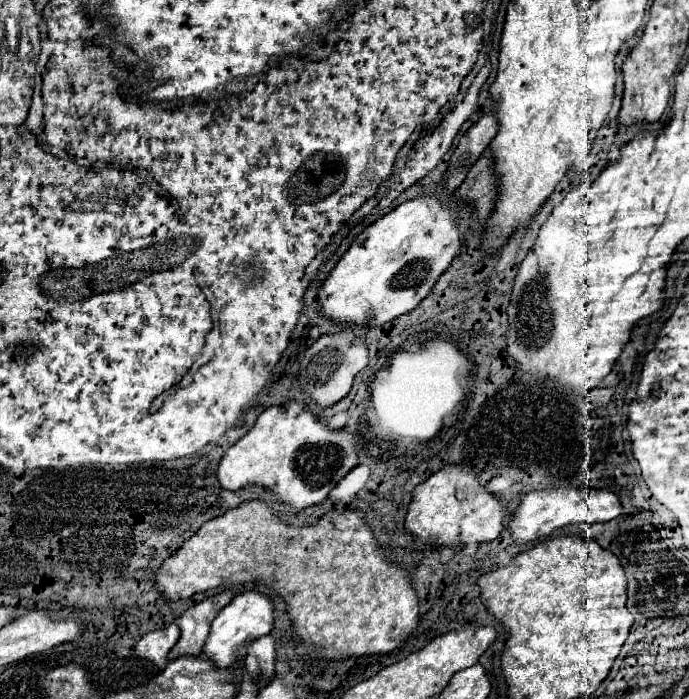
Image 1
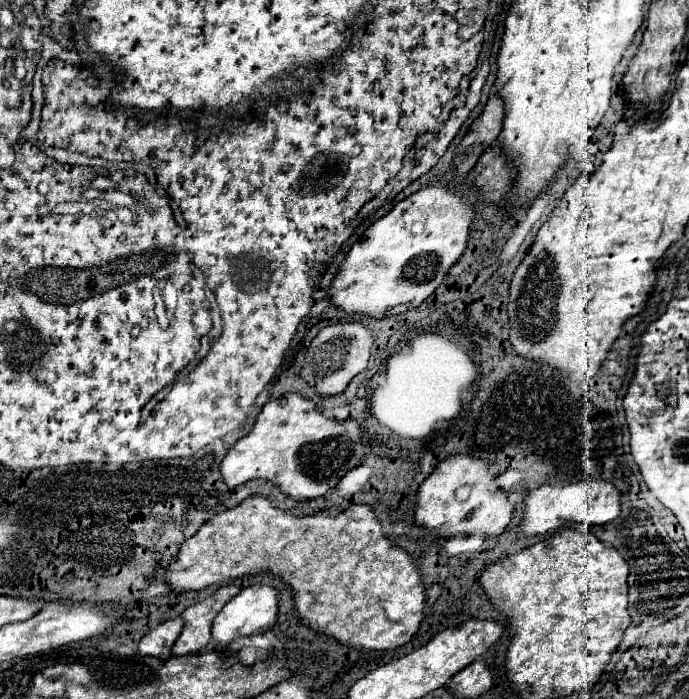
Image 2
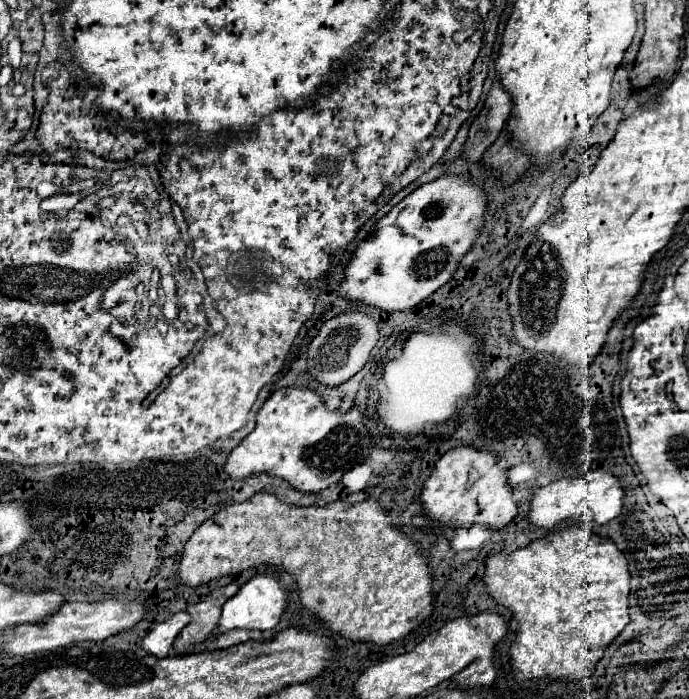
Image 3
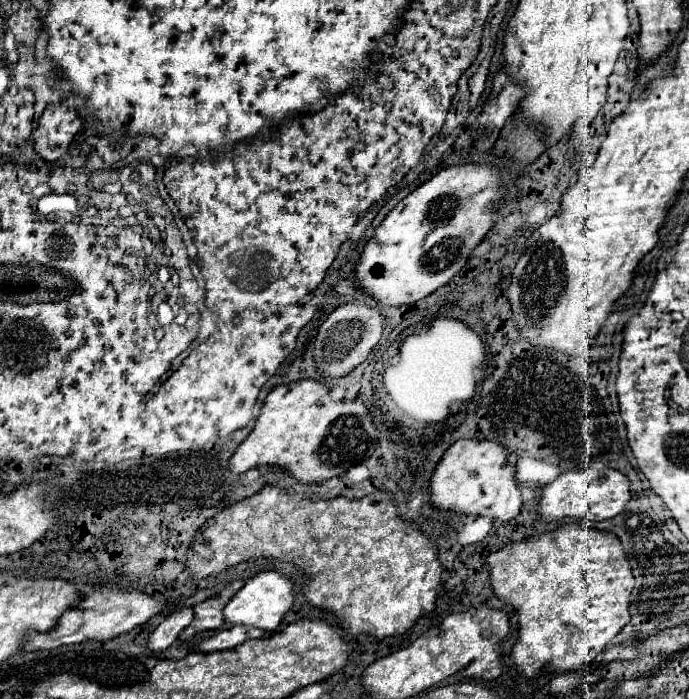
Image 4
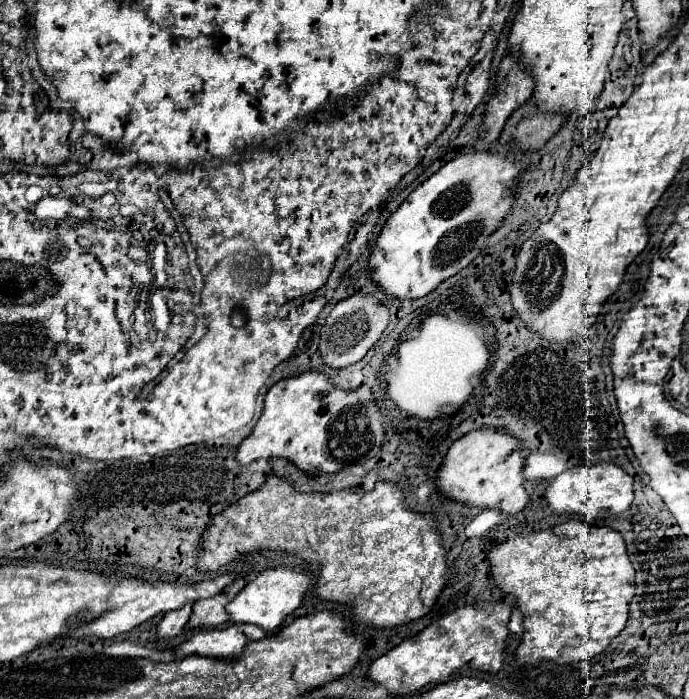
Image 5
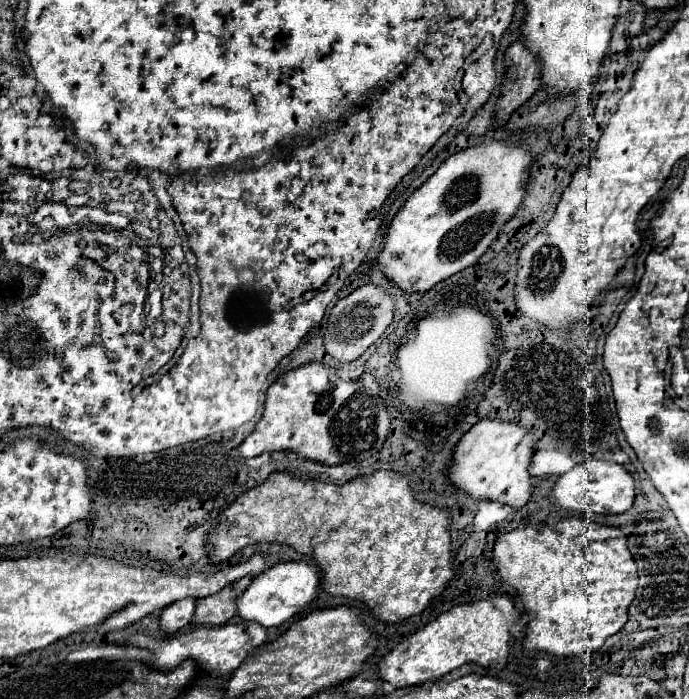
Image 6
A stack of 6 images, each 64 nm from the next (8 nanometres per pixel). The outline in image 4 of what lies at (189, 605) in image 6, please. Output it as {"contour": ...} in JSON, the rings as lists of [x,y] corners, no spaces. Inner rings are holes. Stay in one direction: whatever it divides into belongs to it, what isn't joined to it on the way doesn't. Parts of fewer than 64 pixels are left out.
{"contour":[[[180,608],[176,610],[174,614],[170,614],[148,638],[148,648],[156,654],[164,652],[170,644],[176,642],[178,634],[192,622],[194,618],[194,612],[192,608]]]}

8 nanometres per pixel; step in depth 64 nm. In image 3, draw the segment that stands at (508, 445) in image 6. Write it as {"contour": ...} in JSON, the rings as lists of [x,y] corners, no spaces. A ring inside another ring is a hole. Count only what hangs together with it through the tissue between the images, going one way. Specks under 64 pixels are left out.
{"contour":[[[470,446],[448,450],[436,462],[430,478],[424,482],[420,502],[430,520],[450,528],[470,528],[480,524],[500,530],[518,512],[518,506],[512,500],[512,488],[506,482],[506,470],[498,468],[498,458]]]}

